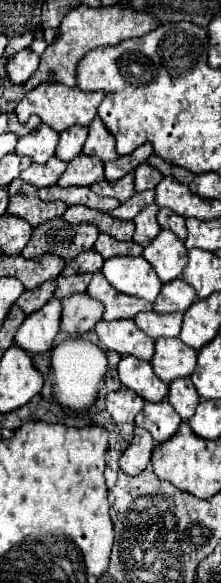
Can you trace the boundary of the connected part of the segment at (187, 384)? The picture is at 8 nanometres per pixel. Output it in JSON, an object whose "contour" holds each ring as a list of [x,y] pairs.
{"contour":[[[184,377],[184,379],[172,381],[168,389],[170,389],[168,391],[168,403],[176,409],[176,413],[184,421],[188,421],[194,415],[196,405],[200,403],[200,397],[198,397],[198,393],[194,389],[194,383]]]}

